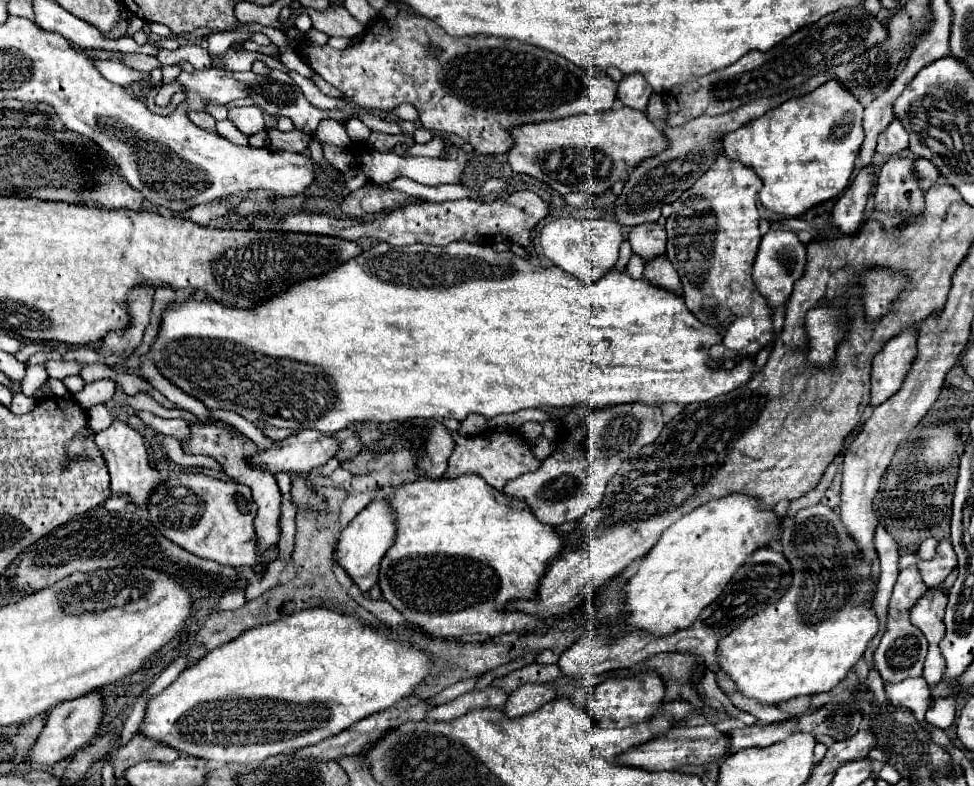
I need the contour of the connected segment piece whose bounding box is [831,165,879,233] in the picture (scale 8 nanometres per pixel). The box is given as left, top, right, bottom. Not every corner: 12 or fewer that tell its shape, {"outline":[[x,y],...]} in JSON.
{"outline":[[877,165],[863,167],[833,207],[833,225],[853,233],[877,179]]}

